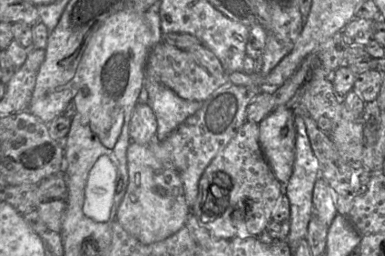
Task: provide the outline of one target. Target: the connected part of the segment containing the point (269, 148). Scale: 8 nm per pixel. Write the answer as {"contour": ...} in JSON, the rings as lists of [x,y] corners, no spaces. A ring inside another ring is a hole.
{"contour":[[[286,105],[279,106],[258,125],[263,155],[276,178],[286,184],[292,175],[295,159],[293,112]]]}

